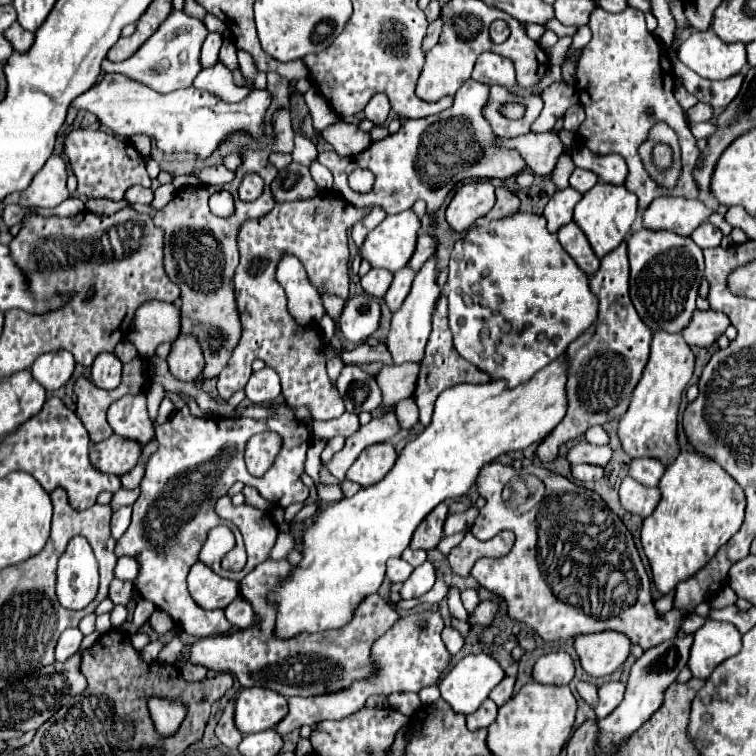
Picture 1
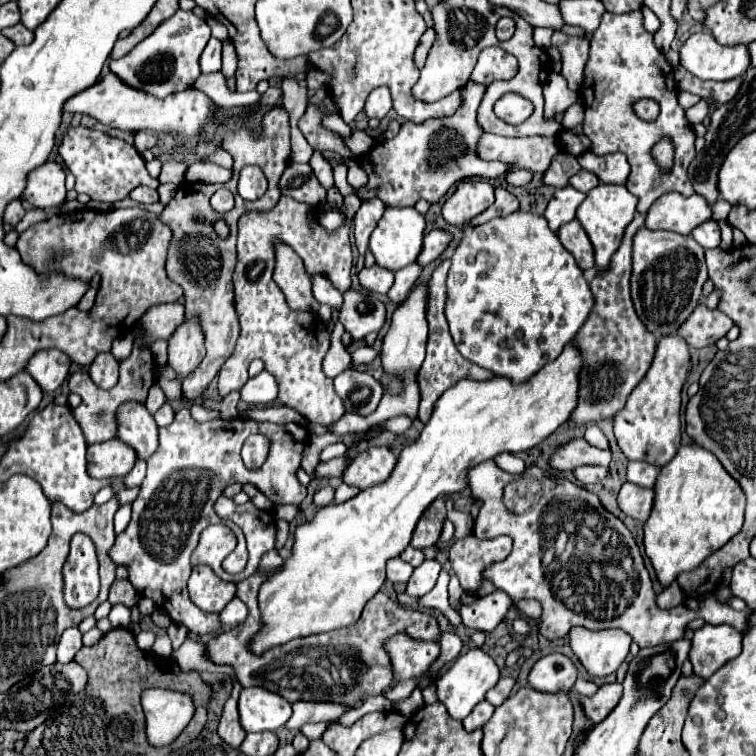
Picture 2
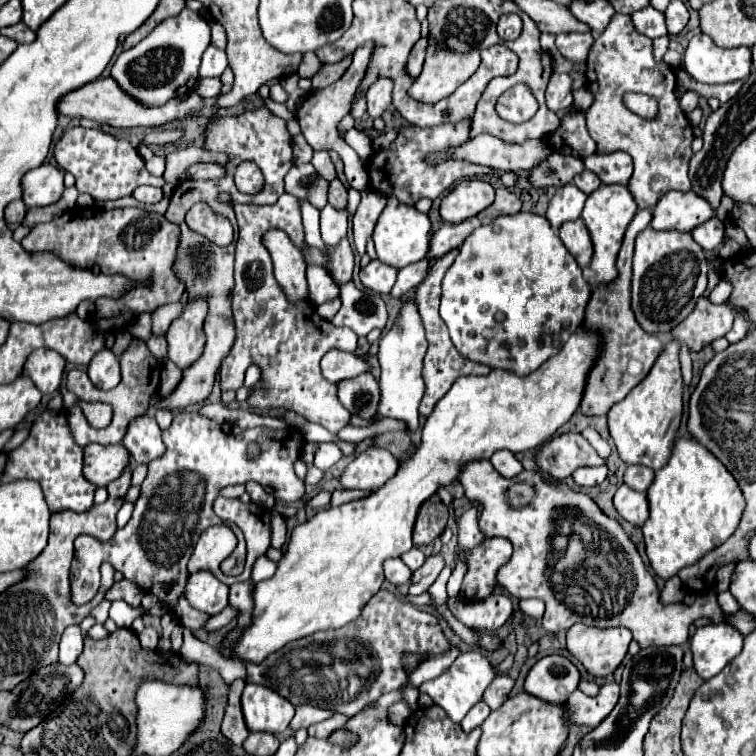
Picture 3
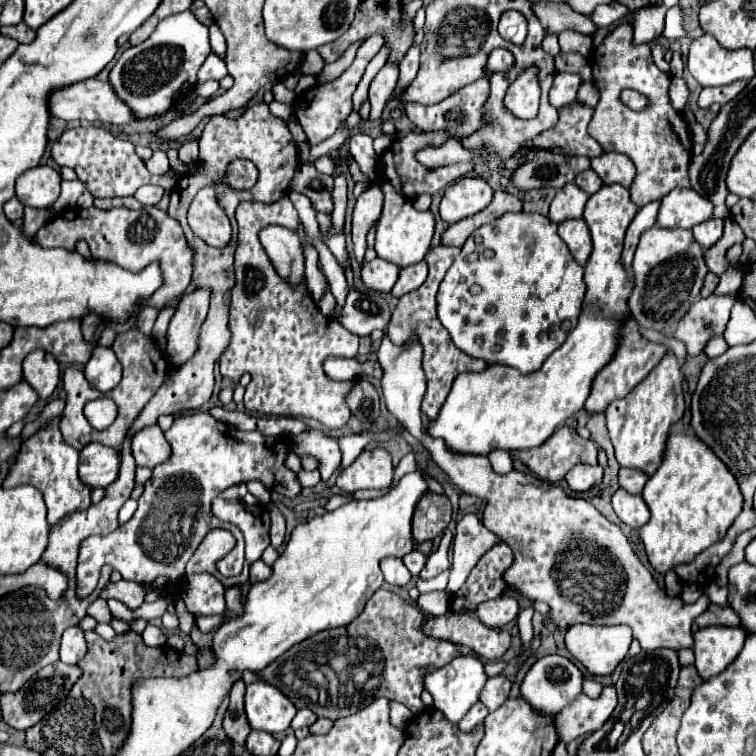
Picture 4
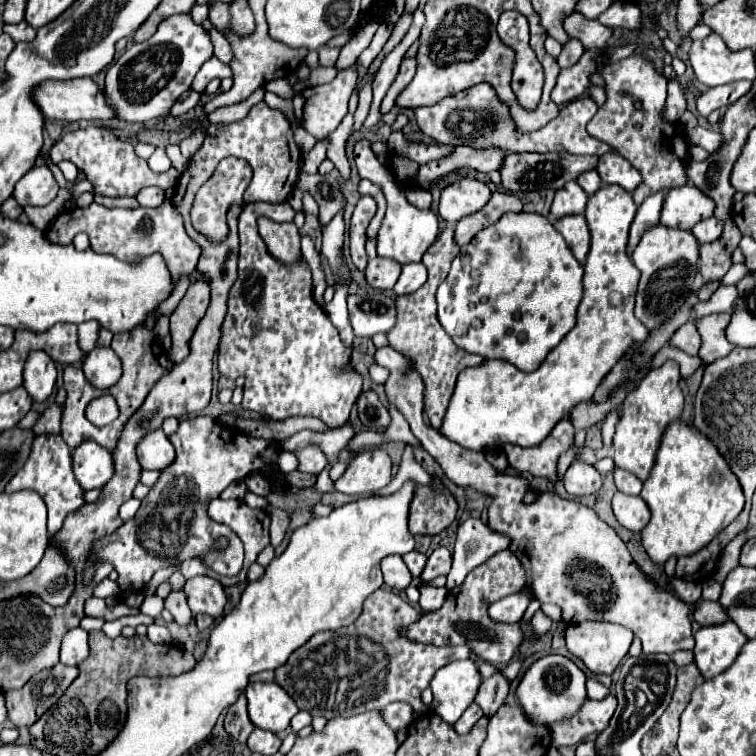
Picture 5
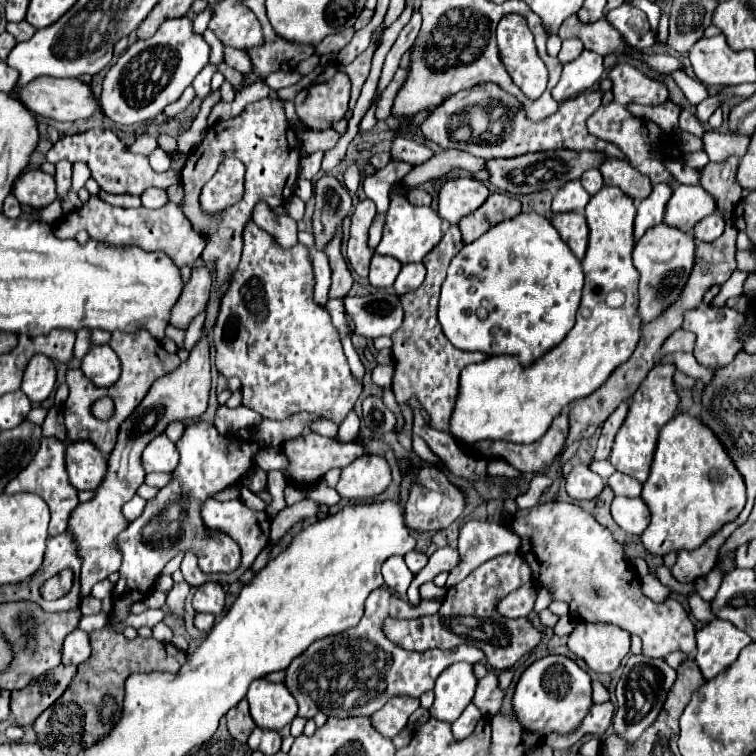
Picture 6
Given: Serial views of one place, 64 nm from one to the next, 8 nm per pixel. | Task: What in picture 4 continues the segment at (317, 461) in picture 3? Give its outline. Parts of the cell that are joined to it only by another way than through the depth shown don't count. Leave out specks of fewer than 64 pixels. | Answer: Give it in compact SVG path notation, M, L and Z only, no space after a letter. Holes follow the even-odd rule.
M308 428L302 434L294 436L290 442L290 448L302 456L302 454L312 454L320 460L320 474L322 474L322 482L328 482L330 476L334 474L334 470L340 466L342 454L340 454L340 446L336 442L336 438L330 438L328 434L322 434L322 430L318 428Z

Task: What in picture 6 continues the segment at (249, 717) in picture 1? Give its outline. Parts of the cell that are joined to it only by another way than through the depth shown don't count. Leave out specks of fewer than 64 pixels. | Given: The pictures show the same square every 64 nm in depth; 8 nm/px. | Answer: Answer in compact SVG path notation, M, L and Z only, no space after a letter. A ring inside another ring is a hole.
M266 678L254 680L246 698L250 702L250 714L260 728L282 730L298 712L296 700L290 696L290 690L284 682L276 684Z

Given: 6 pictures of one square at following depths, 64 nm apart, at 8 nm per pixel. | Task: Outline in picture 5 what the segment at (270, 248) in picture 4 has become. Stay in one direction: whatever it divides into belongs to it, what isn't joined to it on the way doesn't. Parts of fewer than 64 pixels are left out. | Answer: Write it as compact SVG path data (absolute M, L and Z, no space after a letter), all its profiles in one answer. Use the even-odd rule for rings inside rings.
M266 216L258 218L258 230L264 238L268 250L272 256L276 256L280 262L298 262L302 258L300 254L300 234L294 222L274 222Z

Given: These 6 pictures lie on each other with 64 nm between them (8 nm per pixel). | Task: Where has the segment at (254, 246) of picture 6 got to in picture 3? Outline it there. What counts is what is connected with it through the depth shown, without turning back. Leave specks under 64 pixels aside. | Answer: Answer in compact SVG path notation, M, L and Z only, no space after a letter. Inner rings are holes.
M282 194L278 198L278 202L272 206L236 204L234 210L236 210L236 220L238 220L238 228L240 228L240 238L236 242L236 264L234 264L236 286L232 290L236 342L220 366L222 390L230 390L228 384L244 380L246 368L256 364L256 366L260 366L262 376L252 386L252 392L248 398L250 408L292 410L292 412L300 414L302 418L306 418L306 408L346 410L342 406L342 402L338 400L336 384L328 382L322 376L320 360L332 348L353 353L357 348L357 335L350 328L338 328L332 322L320 318L316 312L316 306L310 302L292 304L286 298L284 290L278 286L278 282L272 274L270 254L268 254L266 246L262 244L262 234L266 230L280 228L302 250L308 264L318 264L318 266L324 264L326 256L322 256L322 252L318 248L312 248L304 242L298 200L290 194Z

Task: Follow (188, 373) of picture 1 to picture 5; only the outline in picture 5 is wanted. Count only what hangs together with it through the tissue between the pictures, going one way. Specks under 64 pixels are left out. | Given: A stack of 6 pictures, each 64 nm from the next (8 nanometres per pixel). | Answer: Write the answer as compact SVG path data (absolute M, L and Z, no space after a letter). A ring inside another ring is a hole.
M204 278L190 284L186 296L180 300L176 310L170 314L170 332L172 332L172 348L170 358L178 364L190 354L190 338L194 328L206 314L210 304L210 286Z

